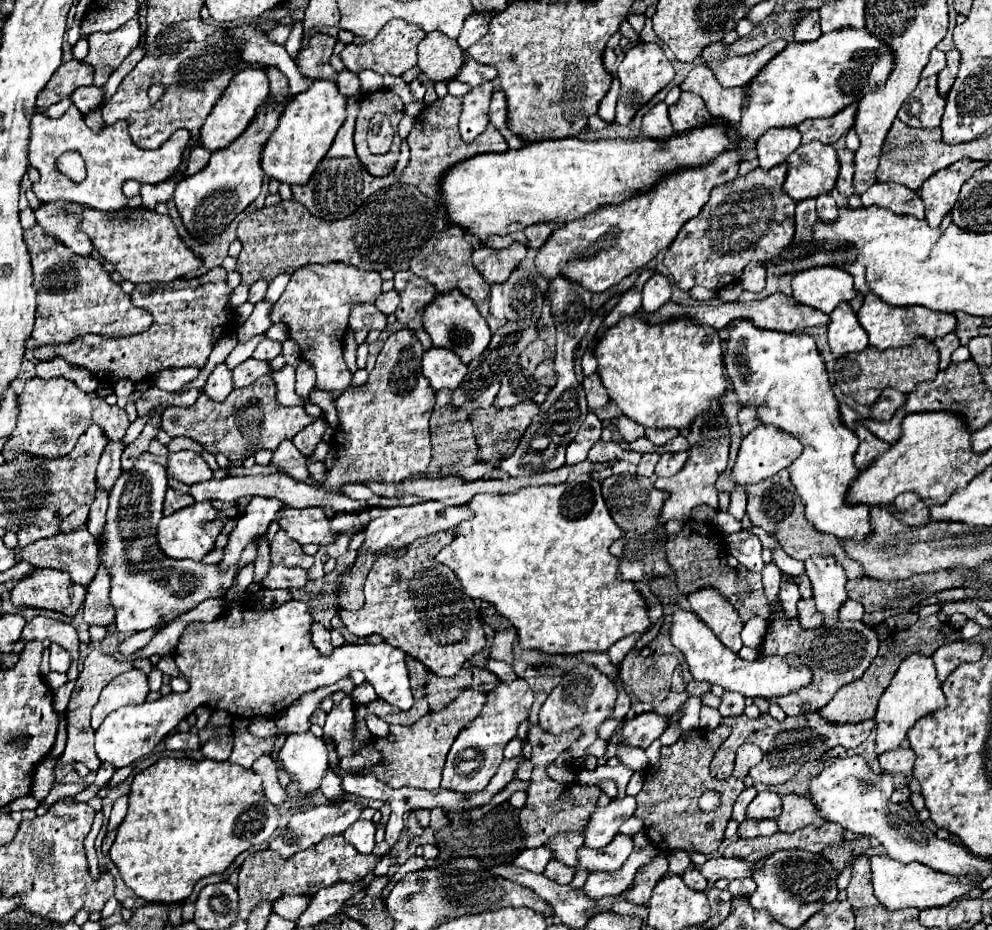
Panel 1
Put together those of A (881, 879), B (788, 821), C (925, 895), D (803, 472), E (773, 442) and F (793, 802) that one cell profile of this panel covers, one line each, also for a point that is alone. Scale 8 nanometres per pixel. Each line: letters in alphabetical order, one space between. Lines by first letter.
A C
B F
D
E

